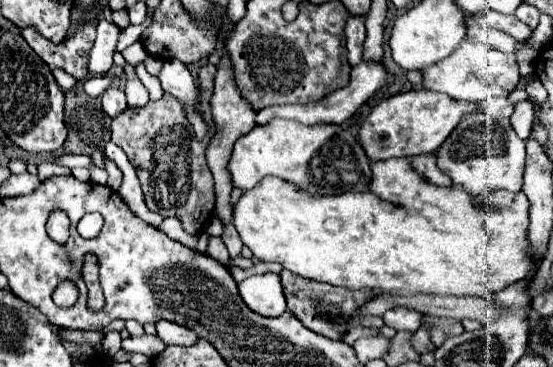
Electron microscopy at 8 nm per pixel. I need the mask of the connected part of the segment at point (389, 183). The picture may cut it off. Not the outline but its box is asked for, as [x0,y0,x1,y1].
[233,157,533,297]

